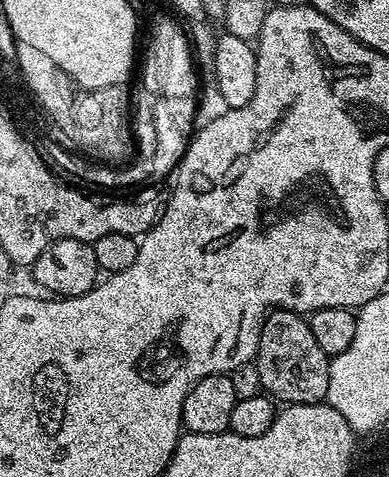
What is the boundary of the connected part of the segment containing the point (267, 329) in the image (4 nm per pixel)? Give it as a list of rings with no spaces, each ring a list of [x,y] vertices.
[[[275,309],[264,318],[253,362],[257,373],[261,373],[263,391],[272,400],[283,405],[326,400],[331,359],[317,345],[310,322],[300,312]]]

